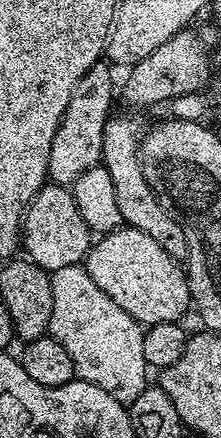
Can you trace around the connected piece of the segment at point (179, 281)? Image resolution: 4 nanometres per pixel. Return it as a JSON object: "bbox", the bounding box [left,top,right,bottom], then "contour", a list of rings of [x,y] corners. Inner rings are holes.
{"bbox":[84,226,191,326],"contour":[[[123,226],[99,235],[91,243],[84,267],[92,278],[92,282],[96,282],[96,286],[100,286],[100,290],[104,290],[104,294],[108,294],[108,298],[112,298],[112,302],[116,302],[116,306],[120,306],[120,310],[124,310],[133,320],[143,326],[160,322],[178,322],[183,319],[181,316],[186,311],[191,311],[190,278],[187,269],[179,261],[172,259],[168,250],[164,250],[164,246],[160,246],[160,242],[148,238],[148,234],[144,234],[140,230]]]}

